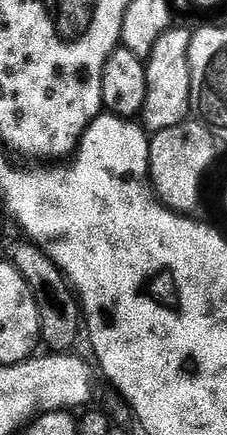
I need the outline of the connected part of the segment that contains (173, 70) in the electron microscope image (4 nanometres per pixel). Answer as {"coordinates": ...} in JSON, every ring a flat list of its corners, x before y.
{"coordinates":[[170,26,168,31,159,37,155,49,151,49,145,65,147,73,147,97,139,116,146,132,156,133,171,129,190,118,193,105,191,69,189,68,189,50,193,36,190,28]]}

